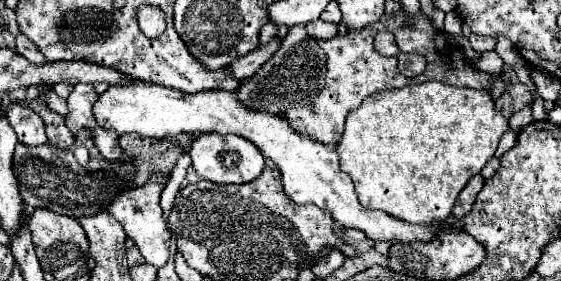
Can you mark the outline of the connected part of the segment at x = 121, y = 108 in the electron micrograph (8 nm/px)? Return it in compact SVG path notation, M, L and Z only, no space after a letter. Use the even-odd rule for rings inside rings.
M133 83L133 85L113 85L93 103L93 115L97 123L115 131L117 135L137 133L143 137L167 137L177 133L221 133L221 135L241 135L255 143L265 157L271 157L281 175L285 193L299 205L315 203L317 207L331 211L333 219L345 227L355 227L367 233L369 239L379 241L429 241L433 237L433 225L409 225L395 219L383 211L365 209L353 189L353 181L341 171L339 155L333 147L313 141L309 137L297 135L285 117L275 117L273 113L257 113L243 107L235 93L231 91L201 91L195 95L181 93L171 87L155 83Z

